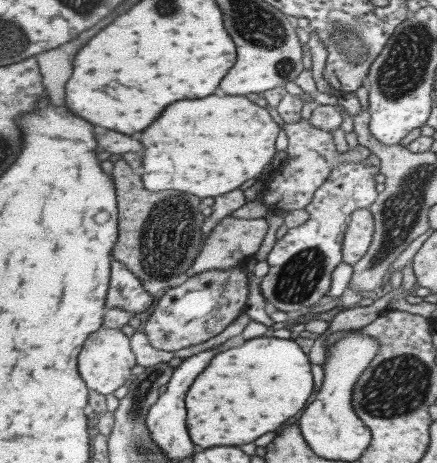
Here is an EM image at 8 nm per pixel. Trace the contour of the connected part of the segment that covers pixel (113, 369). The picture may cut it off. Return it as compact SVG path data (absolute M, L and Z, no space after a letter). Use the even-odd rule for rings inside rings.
M100 326L86 338L76 358L78 374L85 383L85 387L103 397L112 395L113 391L125 384L135 364L129 339L121 333L119 328L105 328L104 326Z

